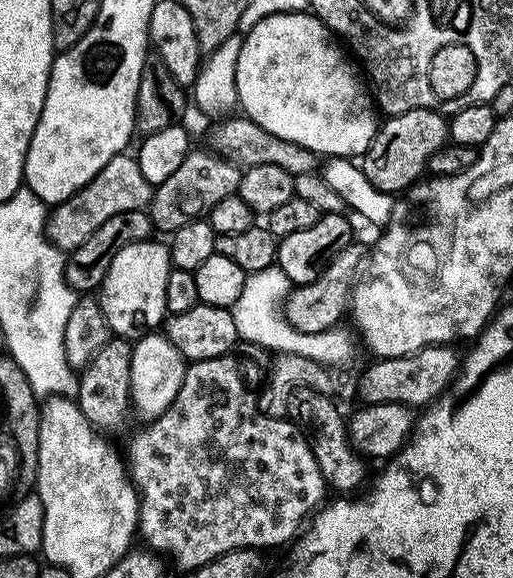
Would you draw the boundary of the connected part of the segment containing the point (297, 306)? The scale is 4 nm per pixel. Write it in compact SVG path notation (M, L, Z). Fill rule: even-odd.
M360 242L348 244L335 259L310 284L296 285L290 291L289 297L283 302L285 317L295 330L303 334L319 334L328 328L336 328L342 323L341 315L346 315L351 304L351 293L359 273L367 260L367 248Z

